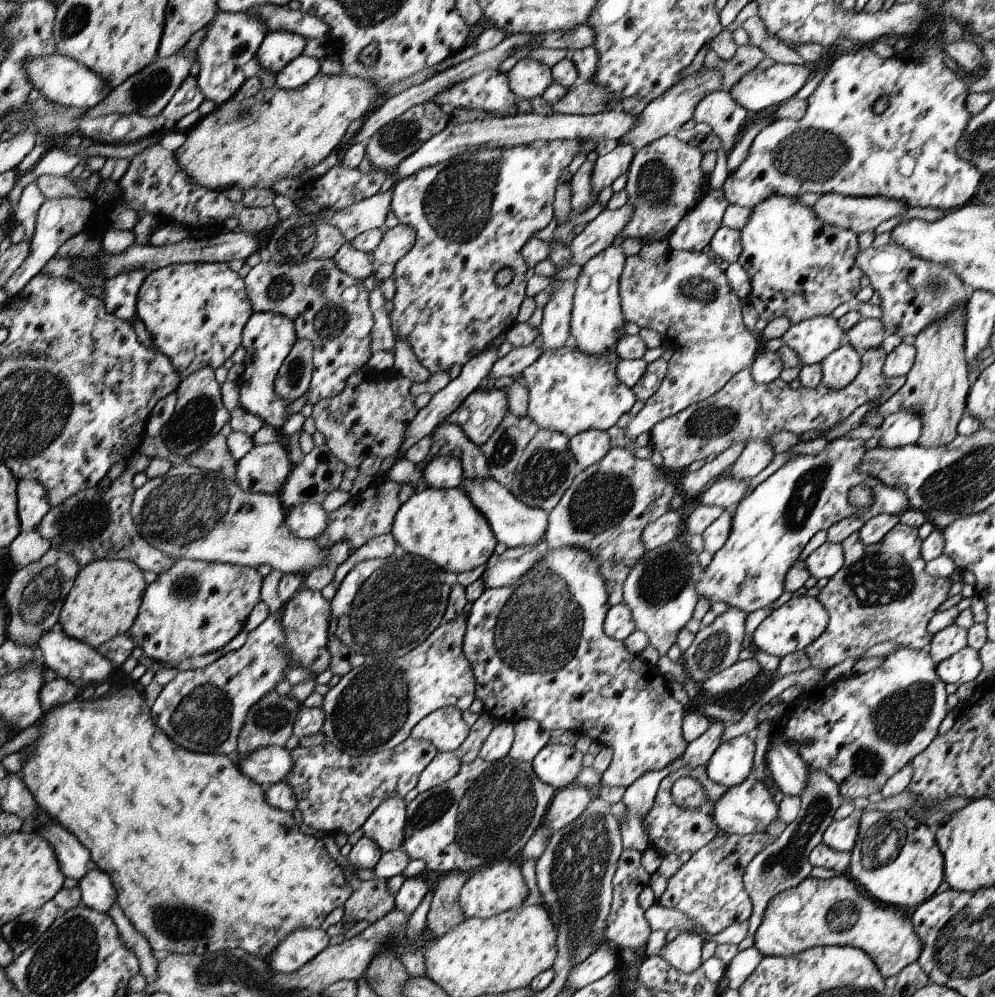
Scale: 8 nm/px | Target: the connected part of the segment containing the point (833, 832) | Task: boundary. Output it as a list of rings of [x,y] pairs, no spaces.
[[[858,812],[845,819],[832,821],[824,831],[823,843],[834,850],[850,853],[856,844],[859,818]]]

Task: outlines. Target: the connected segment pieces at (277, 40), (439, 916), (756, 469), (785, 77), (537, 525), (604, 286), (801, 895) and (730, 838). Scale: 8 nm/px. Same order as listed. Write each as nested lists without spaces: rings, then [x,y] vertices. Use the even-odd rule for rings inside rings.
[[[274,31],[266,34],[255,57],[261,68],[278,74],[303,53],[306,44],[307,39],[296,32]]]
[[[458,872],[448,873],[444,880],[440,878],[427,914],[426,924],[434,932],[436,938],[444,936],[448,931],[466,920],[459,903],[459,892],[469,874],[453,873]]]
[[[752,439],[745,444],[730,473],[736,480],[750,480],[760,474],[774,458],[774,449],[768,439]]]
[[[776,63],[764,69],[752,69],[729,90],[732,98],[750,114],[794,98],[806,84],[813,67]]]
[[[492,476],[464,478],[460,486],[464,488],[473,505],[486,517],[498,542],[504,542],[508,547],[530,545],[538,542],[547,531],[547,512],[524,504],[512,494],[509,487],[503,487]]]
[[[610,245],[606,250],[583,264],[582,272],[576,279],[573,307],[571,310],[571,335],[575,347],[587,355],[606,355],[609,351],[615,352],[618,341],[623,337],[625,318],[621,309],[619,295],[619,278],[626,260],[623,248]]]
[[[848,873],[827,879],[808,876],[798,886],[777,894],[766,907],[764,918],[755,932],[753,945],[764,956],[771,957],[791,957],[812,947],[826,945],[856,947],[868,953],[885,979],[898,975],[906,965],[916,962],[922,952],[922,943],[910,916],[906,917],[898,907],[878,903],[866,894]]]
[[[766,832],[747,835],[724,833],[714,837],[706,846],[692,853],[691,859],[667,880],[666,890],[658,903],[669,909],[681,910],[684,916],[696,921],[710,935],[722,932],[734,922],[748,920],[753,902],[746,893],[743,874],[768,839]]]

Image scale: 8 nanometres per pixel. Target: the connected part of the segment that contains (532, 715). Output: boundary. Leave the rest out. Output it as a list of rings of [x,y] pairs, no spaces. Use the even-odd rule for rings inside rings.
[[[564,545],[555,549],[549,547],[545,547],[545,549],[547,551],[543,559],[531,568],[531,571],[526,574],[525,580],[510,586],[484,589],[481,596],[467,608],[467,623],[462,650],[472,667],[476,687],[475,698],[482,700],[482,712],[488,713],[496,722],[516,723],[520,719],[534,719],[547,731],[571,730],[579,735],[588,735],[593,741],[600,740],[600,734],[614,734],[614,744],[608,744],[608,746],[614,748],[613,761],[603,772],[601,785],[603,787],[622,786],[622,788],[628,788],[636,780],[648,775],[649,772],[661,771],[668,767],[671,762],[674,762],[676,758],[683,756],[688,744],[682,730],[684,705],[672,697],[668,690],[667,680],[663,678],[656,666],[650,666],[640,657],[640,654],[628,652],[622,641],[606,636],[603,624],[611,606],[608,602],[605,580],[600,572],[601,564],[597,561],[597,558],[593,557],[588,549],[578,548],[577,546]]]

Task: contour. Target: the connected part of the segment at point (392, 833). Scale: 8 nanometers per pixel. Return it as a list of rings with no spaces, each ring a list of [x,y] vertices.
[[[386,799],[363,825],[363,834],[374,839],[383,853],[397,849],[403,843],[406,824],[406,804],[404,799]]]

